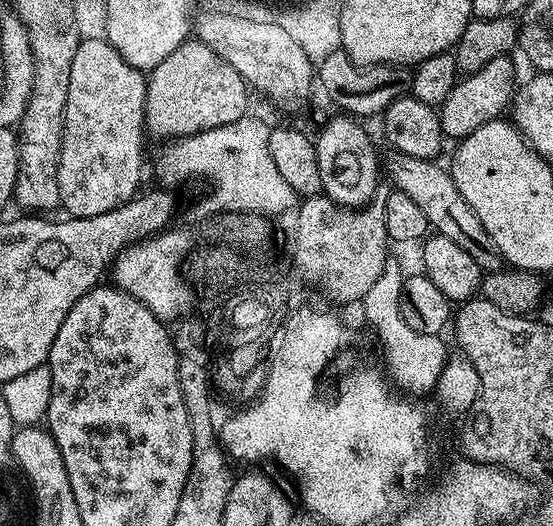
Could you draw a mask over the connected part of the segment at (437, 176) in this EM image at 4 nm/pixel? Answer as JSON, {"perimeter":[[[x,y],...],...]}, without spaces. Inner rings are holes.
{"perimeter":[[[393,149],[387,152],[386,159],[384,155],[384,171],[385,174],[386,171],[390,174],[390,179],[394,182],[393,190],[412,197],[412,201],[416,201],[418,208],[423,211],[424,217],[428,217],[431,228],[437,234],[448,237],[448,241],[456,241],[456,245],[460,245],[460,249],[464,249],[468,257],[475,259],[479,267],[487,272],[499,270],[500,259],[494,252],[494,242],[488,237],[480,217],[476,217],[472,205],[468,205],[460,189],[456,189],[449,170],[443,164],[441,167],[441,162],[433,159],[408,157],[408,153],[400,153]]]}

